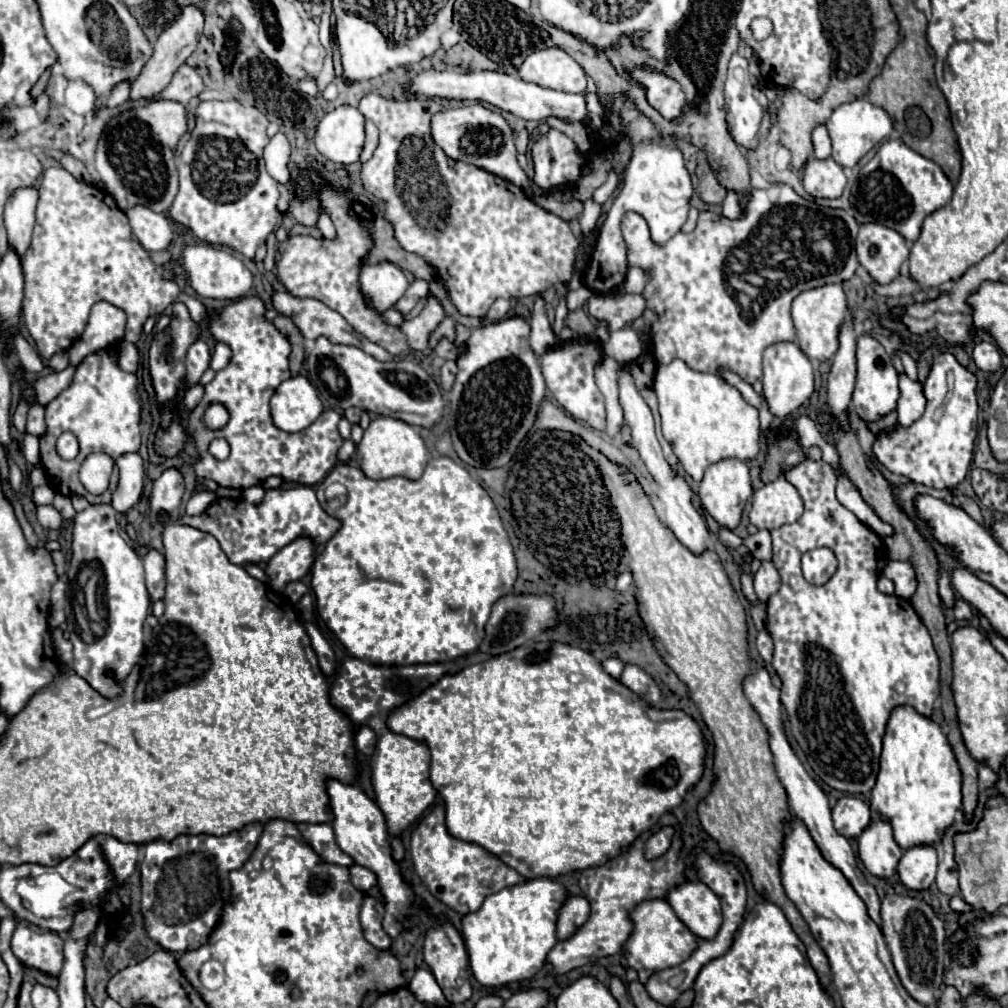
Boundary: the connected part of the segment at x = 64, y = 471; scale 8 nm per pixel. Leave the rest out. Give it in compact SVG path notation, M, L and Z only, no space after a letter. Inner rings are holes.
M105 348L101 352L89 354L75 370L75 378L67 390L63 390L55 400L51 400L45 406L45 420L47 430L39 438L41 442L41 466L49 474L49 486L63 494L73 496L79 494L89 500L89 504L109 504L113 498L113 490L117 486L117 472L111 476L111 486L101 496L91 496L83 484L79 482L79 468L83 460L93 452L105 452L113 458L119 458L127 452L137 452L141 444L141 432L139 432L139 412L141 406L135 398L137 378L135 374L123 372L117 366L117 354L115 348ZM63 432L73 432L79 440L79 458L63 460L55 452L55 440Z

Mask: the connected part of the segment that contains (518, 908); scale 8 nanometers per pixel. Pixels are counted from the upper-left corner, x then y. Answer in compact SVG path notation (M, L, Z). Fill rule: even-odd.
M535 878L503 888L485 898L483 906L463 918L463 936L473 976L483 986L503 986L533 978L557 942L557 912L567 900L567 890L551 878Z

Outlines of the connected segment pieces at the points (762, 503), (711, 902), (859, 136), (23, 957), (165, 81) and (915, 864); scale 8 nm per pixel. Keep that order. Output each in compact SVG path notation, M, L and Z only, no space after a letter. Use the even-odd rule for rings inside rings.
M783 476L775 482L765 484L753 494L753 504L749 510L749 520L759 530L773 530L783 524L795 522L803 514L803 500L795 486L791 486Z
M685 882L669 892L667 902L683 924L699 938L713 940L721 928L721 900L703 882Z
M855 100L855 102L839 106L831 114L825 126L833 142L833 160L843 168L853 168L859 162L859 158L863 158L869 150L873 150L893 130L893 122L889 114L883 108L873 106L869 100Z
M15 920L15 932L11 938L13 954L29 968L41 970L47 976L59 976L63 964L63 938L55 932L35 932Z
M187 6L181 16L157 38L157 42L153 44L153 56L149 58L149 64L145 64L141 76L131 84L131 100L151 100L153 96L157 96L163 88L169 86L173 74L177 72L177 68L193 54L193 50L197 48L199 36L203 32L203 14L195 8L195 6Z
M919 844L907 848L897 864L901 882L909 890L927 890L935 882L937 872L937 850L935 846Z

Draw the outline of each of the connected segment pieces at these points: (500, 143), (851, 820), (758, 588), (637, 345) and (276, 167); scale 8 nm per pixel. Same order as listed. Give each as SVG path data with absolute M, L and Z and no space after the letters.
M469 104L461 108L449 108L433 116L431 120L431 134L435 144L453 160L461 160L465 164L473 164L481 170L487 170L495 176L501 176L513 182L519 188L531 186L525 170L517 164L517 150L513 144L513 128L507 120L483 104Z
M841 796L833 808L833 822L843 836L859 836L871 822L869 804L859 796Z
M761 562L761 568L753 574L753 586L755 586L755 594L763 602L773 592L777 592L777 588L781 586L781 578L779 578L779 572L775 570L773 562Z
M621 328L617 332L613 332L607 340L607 344L603 346L605 356L613 358L615 362L629 362L635 360L641 354L643 346L639 340L639 334L631 328Z
M283 132L275 134L263 150L263 158L267 164L269 176L273 176L281 184L289 182L289 168L287 168L289 156L291 156L291 146Z

